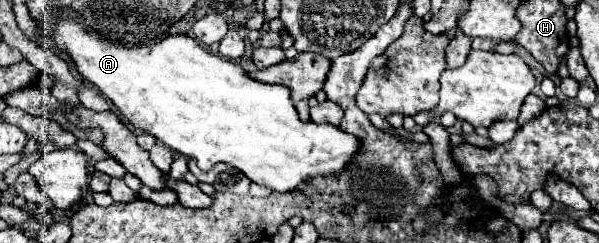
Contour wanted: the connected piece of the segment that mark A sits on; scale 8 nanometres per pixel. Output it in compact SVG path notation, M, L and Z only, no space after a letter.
M58 19L50 29L42 31L42 36L74 61L78 73L98 87L132 127L154 135L172 151L196 159L198 167L204 171L216 163L230 163L250 181L268 187L272 193L284 195L294 193L300 181L306 181L308 177L342 171L358 149L356 137L334 125L316 125L312 121L302 123L290 99L290 91L284 85L266 85L250 79L238 63L220 55L210 55L188 35L168 35L154 45L123 45L90 30L72 19Z

